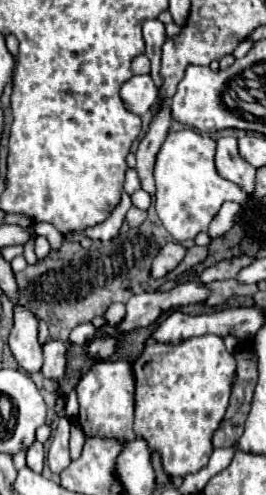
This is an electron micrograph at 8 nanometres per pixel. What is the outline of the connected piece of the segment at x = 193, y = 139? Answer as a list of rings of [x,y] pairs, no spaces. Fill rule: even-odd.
[[[194,129],[172,131],[160,153],[154,167],[156,179],[156,213],[162,225],[176,241],[194,239],[200,231],[208,231],[212,217],[218,213],[224,201],[244,203],[244,191],[218,175],[214,167],[214,141],[208,135],[202,135]]]

